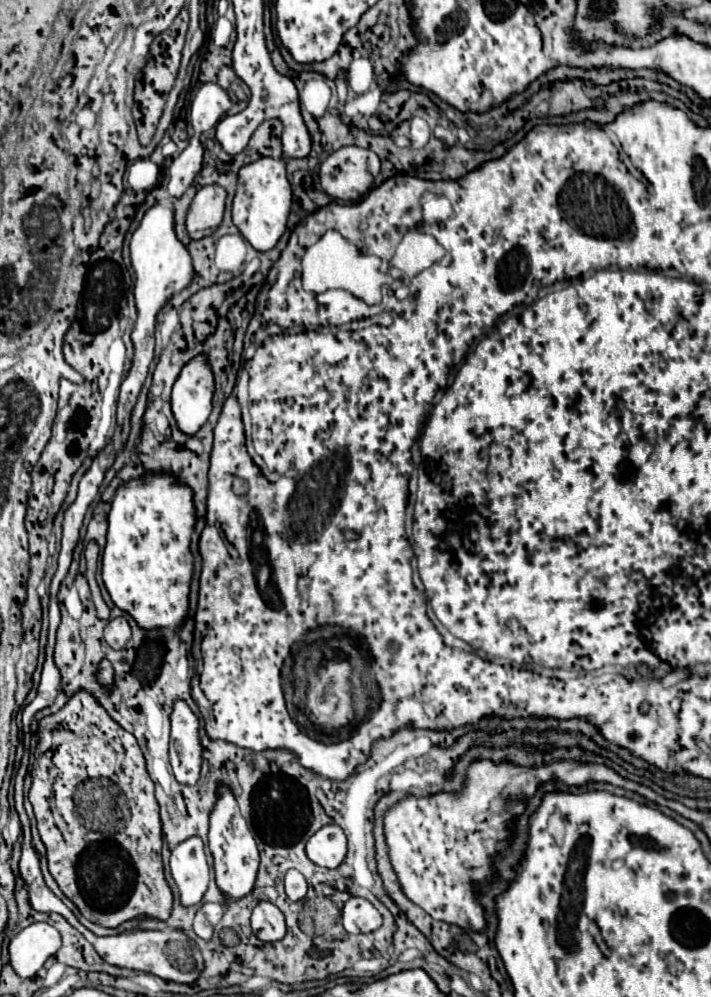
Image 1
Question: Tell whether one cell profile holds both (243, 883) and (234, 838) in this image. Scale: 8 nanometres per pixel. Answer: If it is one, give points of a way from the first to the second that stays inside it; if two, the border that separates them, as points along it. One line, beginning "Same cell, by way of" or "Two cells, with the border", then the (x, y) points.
Same cell, by way of (236, 861)

